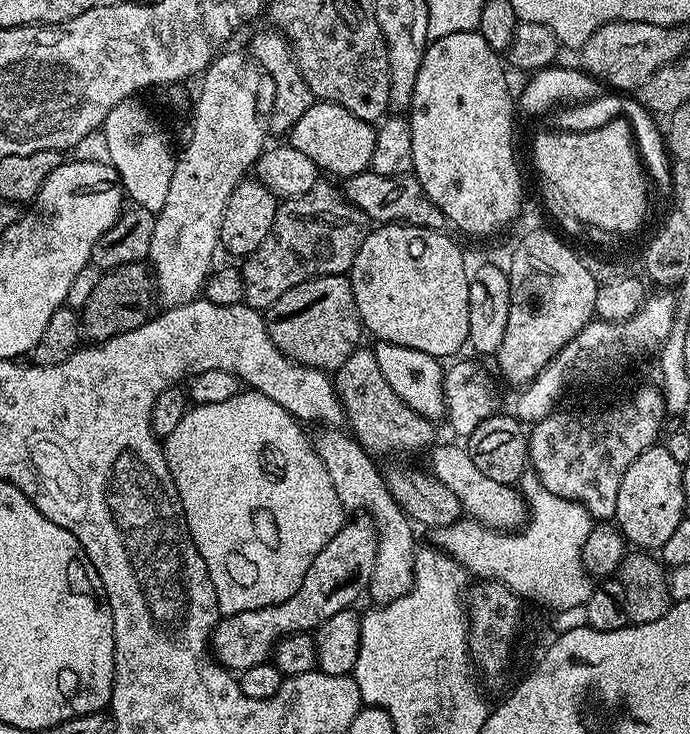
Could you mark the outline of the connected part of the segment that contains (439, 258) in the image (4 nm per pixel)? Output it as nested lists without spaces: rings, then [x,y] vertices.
[[[385,224],[369,231],[352,263],[350,279],[354,290],[354,302],[358,306],[360,323],[385,344],[406,346],[410,350],[422,350],[437,358],[455,357],[460,347],[468,344],[470,330],[469,265],[464,265],[460,248],[443,231],[435,228],[419,228],[409,224]]]

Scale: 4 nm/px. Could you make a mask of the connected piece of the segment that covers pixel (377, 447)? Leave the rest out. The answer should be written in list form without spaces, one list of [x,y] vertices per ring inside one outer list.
[[[361,346],[355,354],[334,373],[336,393],[340,404],[344,407],[344,417],[351,435],[373,457],[396,456],[400,448],[425,448],[431,449],[437,443],[437,425],[419,416],[386,382],[382,374],[382,366],[378,366],[378,358],[371,347]]]

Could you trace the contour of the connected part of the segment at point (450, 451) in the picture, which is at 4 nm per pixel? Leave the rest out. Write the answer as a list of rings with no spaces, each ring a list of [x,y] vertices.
[[[437,443],[431,449],[432,465],[430,471],[442,486],[447,486],[458,497],[461,509],[471,519],[477,520],[488,528],[501,530],[516,530],[525,523],[530,509],[524,502],[524,497],[513,485],[494,482],[486,478],[478,466],[474,466],[474,458],[470,458],[467,447],[456,444]]]

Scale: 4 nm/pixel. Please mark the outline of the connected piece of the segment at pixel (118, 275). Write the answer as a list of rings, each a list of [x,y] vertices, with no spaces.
[[[147,263],[127,264],[117,268],[107,269],[101,275],[98,286],[94,286],[94,291],[90,298],[86,298],[86,306],[82,310],[82,332],[85,337],[89,336],[89,341],[103,342],[114,338],[118,334],[126,334],[138,326],[142,326],[153,315],[152,303],[157,303],[156,286],[153,273]]]

